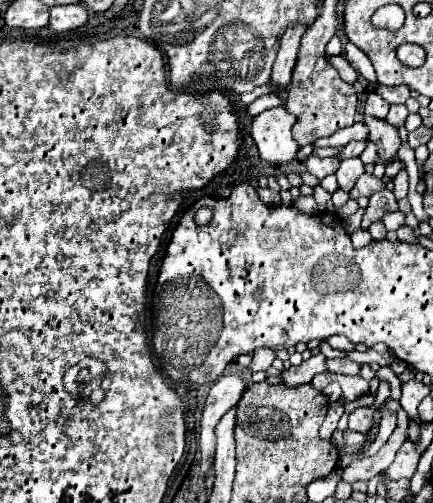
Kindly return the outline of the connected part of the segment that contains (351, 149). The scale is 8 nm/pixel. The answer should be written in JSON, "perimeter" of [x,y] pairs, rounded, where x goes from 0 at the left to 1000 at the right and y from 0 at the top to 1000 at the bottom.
{"perimeter":[[[838,278],[838,282],[806,282],[806,286],[792,294],[792,302],[778,306],[778,314],[783,314],[783,318],[797,318],[797,314],[811,314],[811,310],[829,310],[838,298],[843,298],[843,278]]]}

